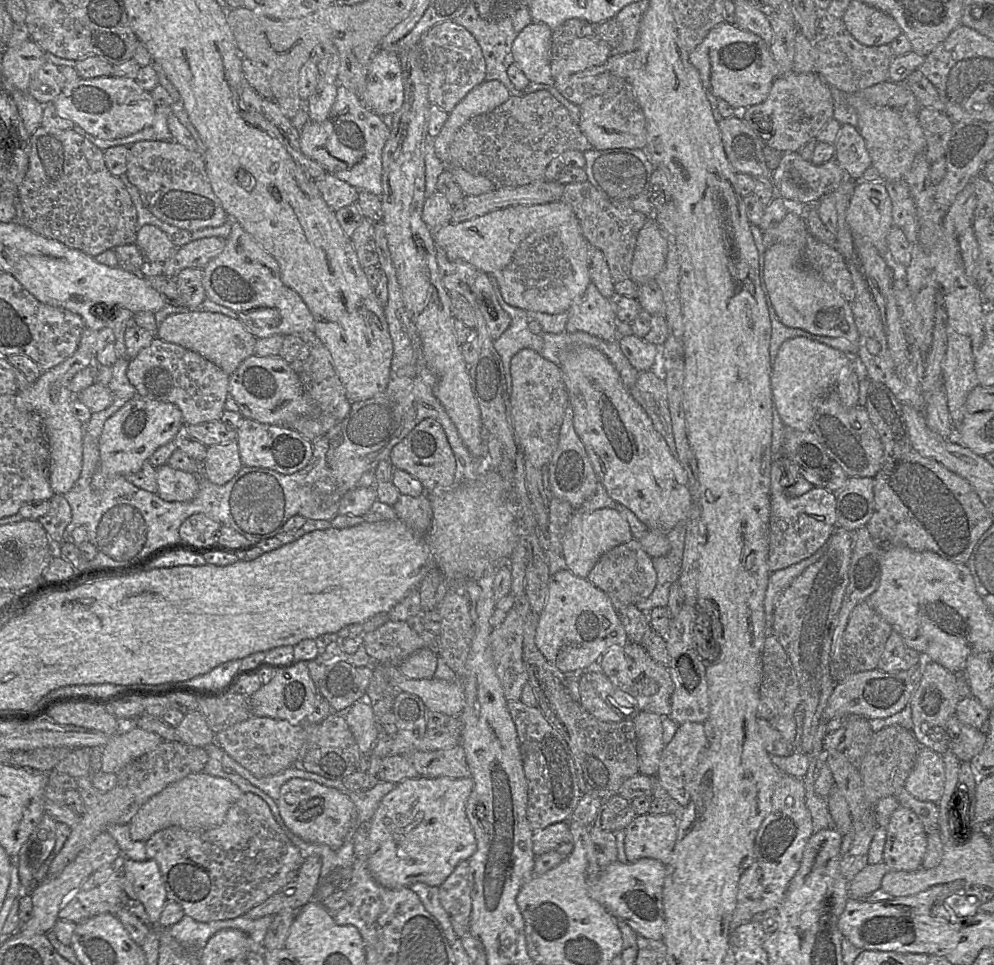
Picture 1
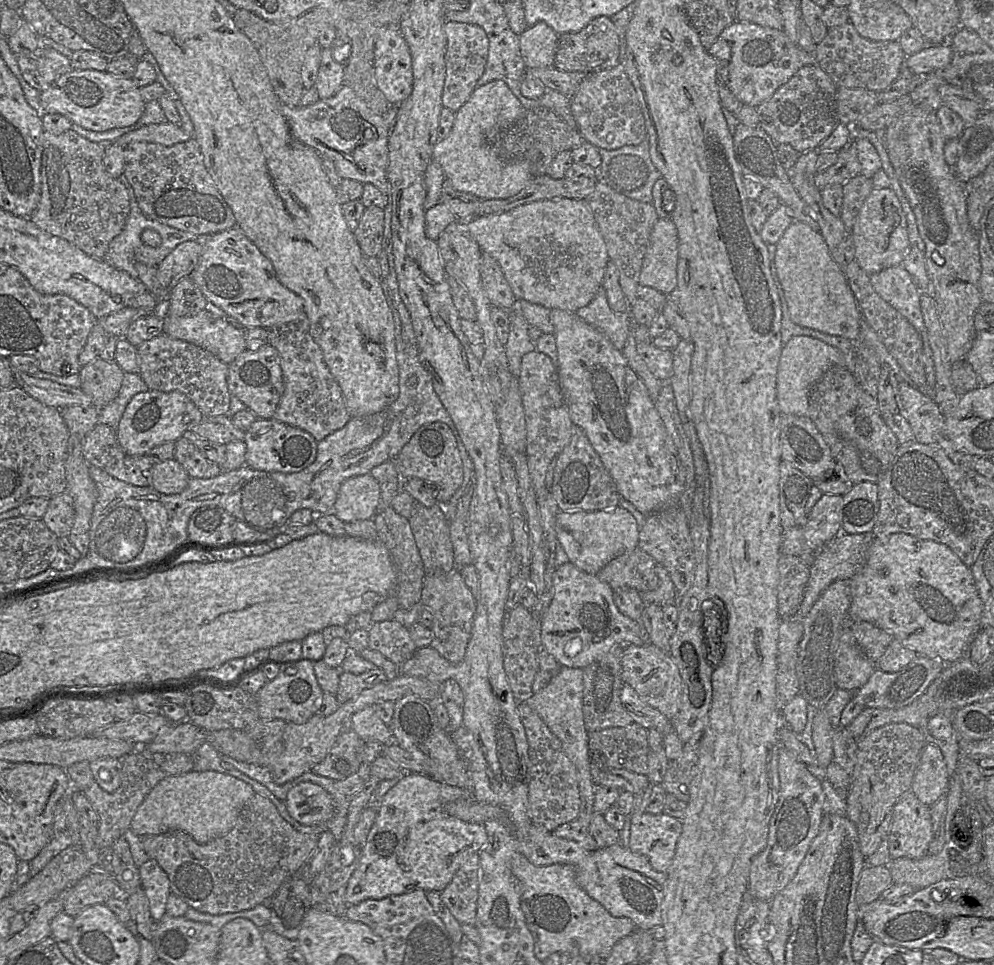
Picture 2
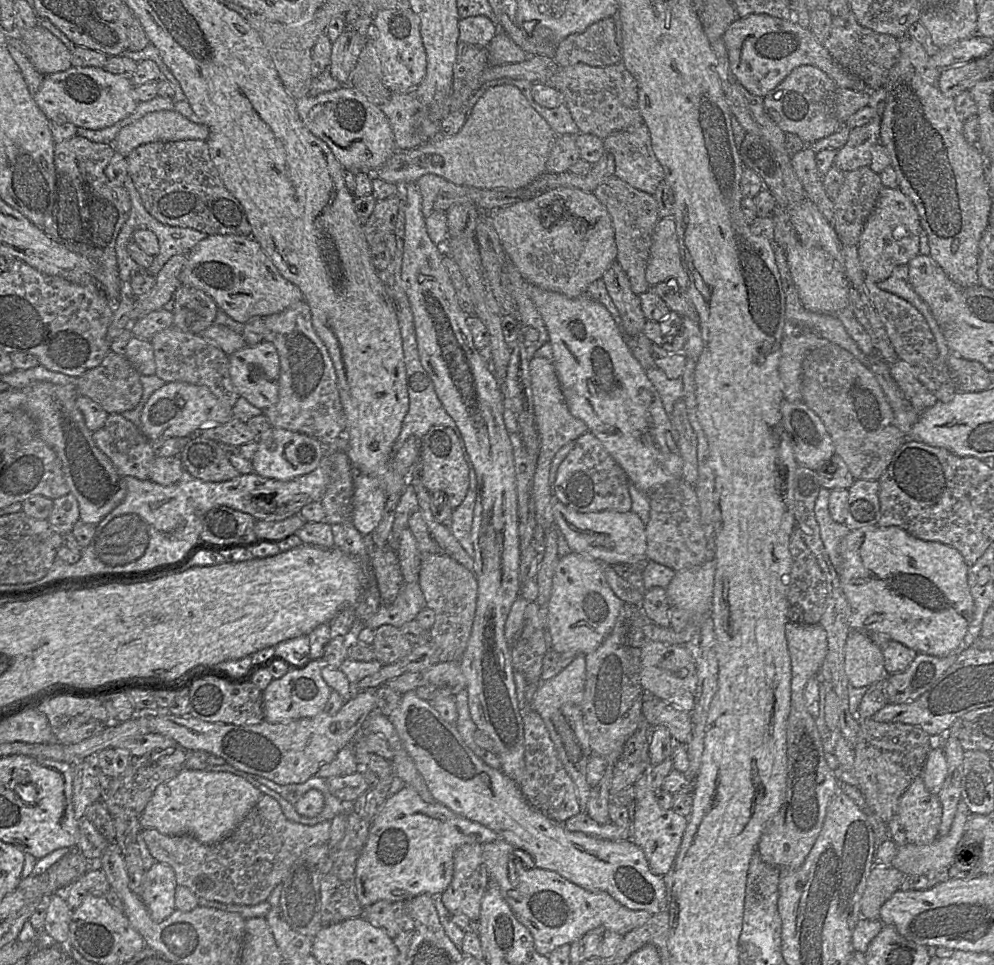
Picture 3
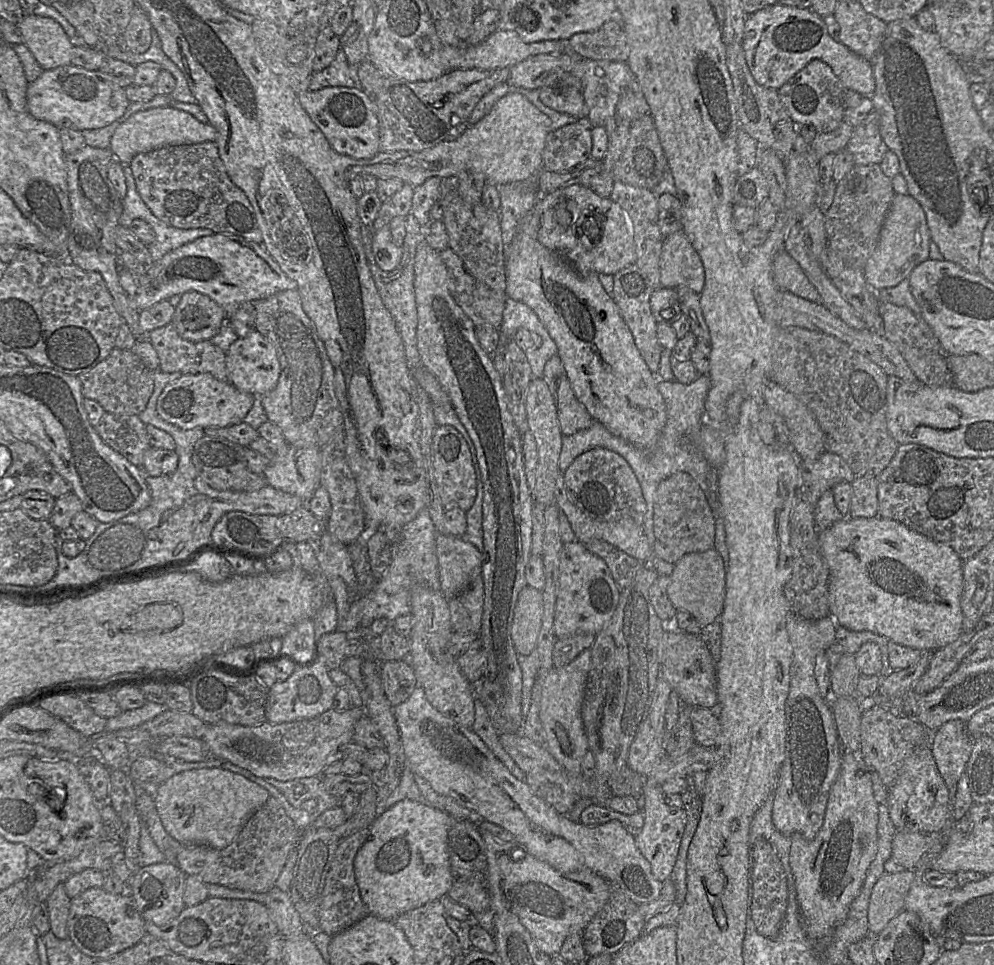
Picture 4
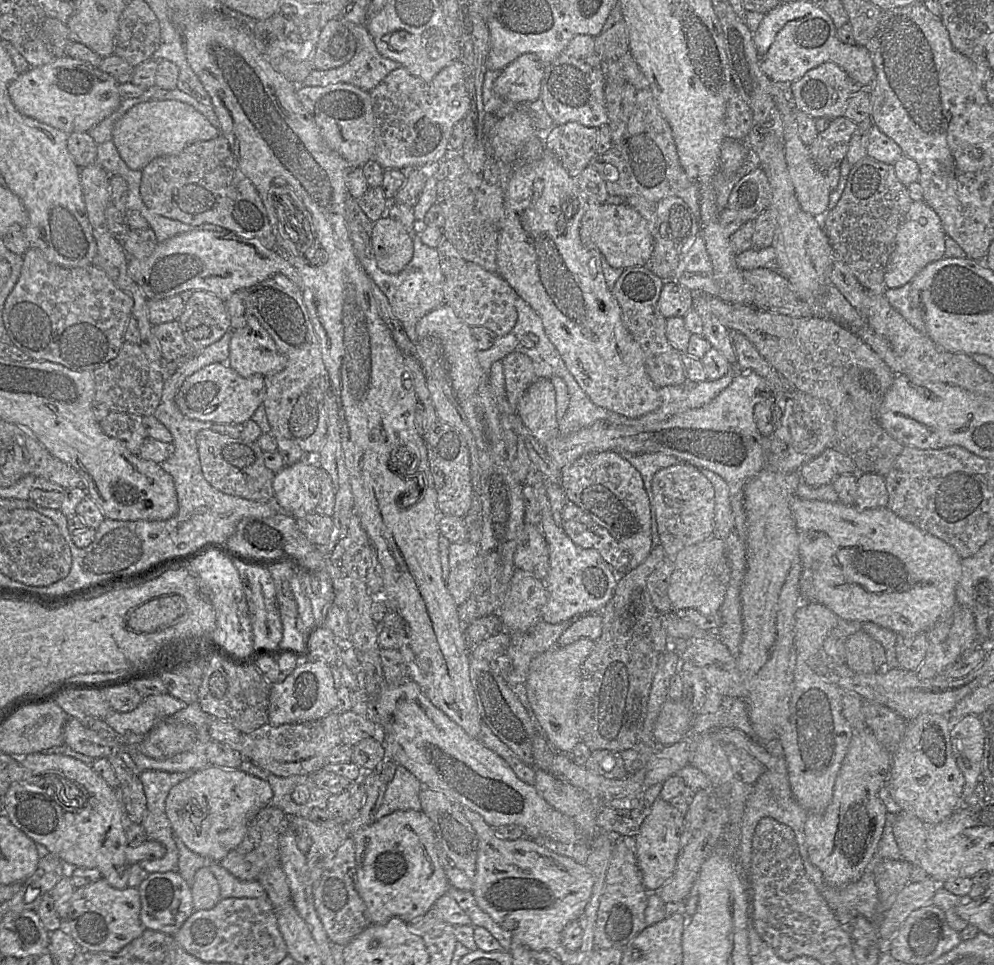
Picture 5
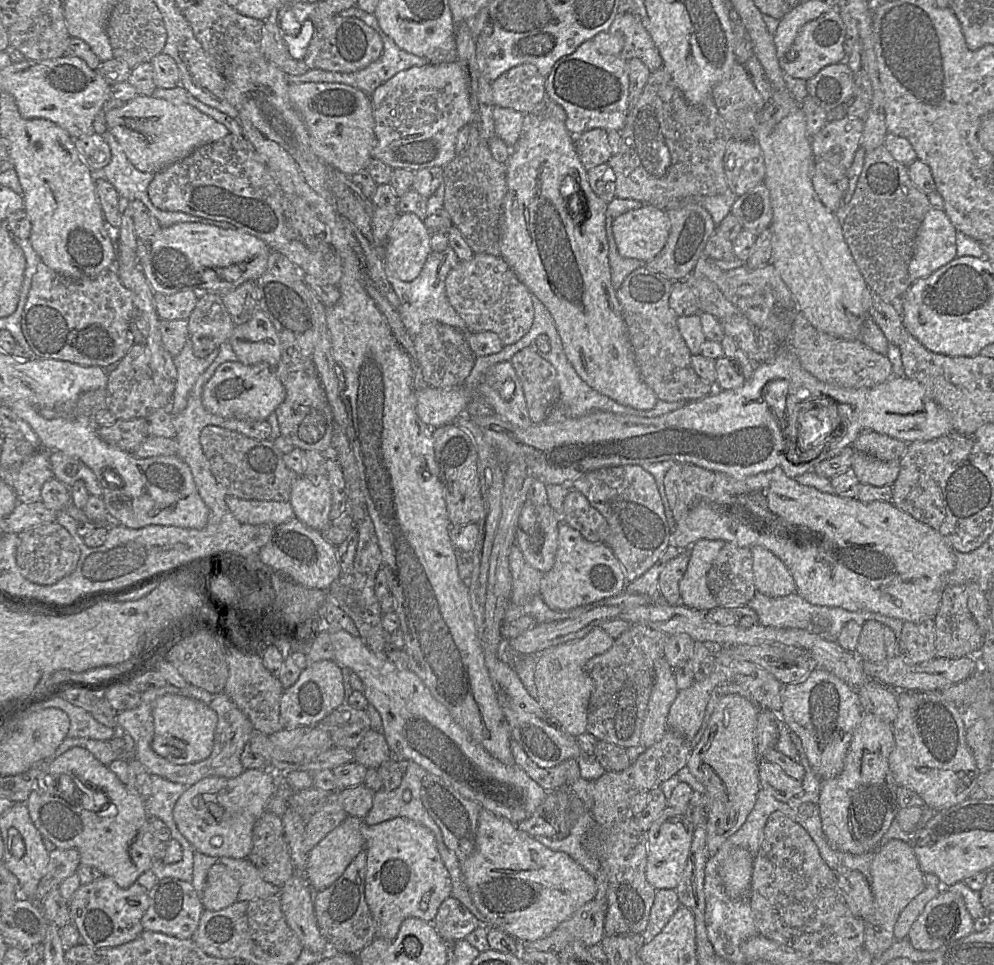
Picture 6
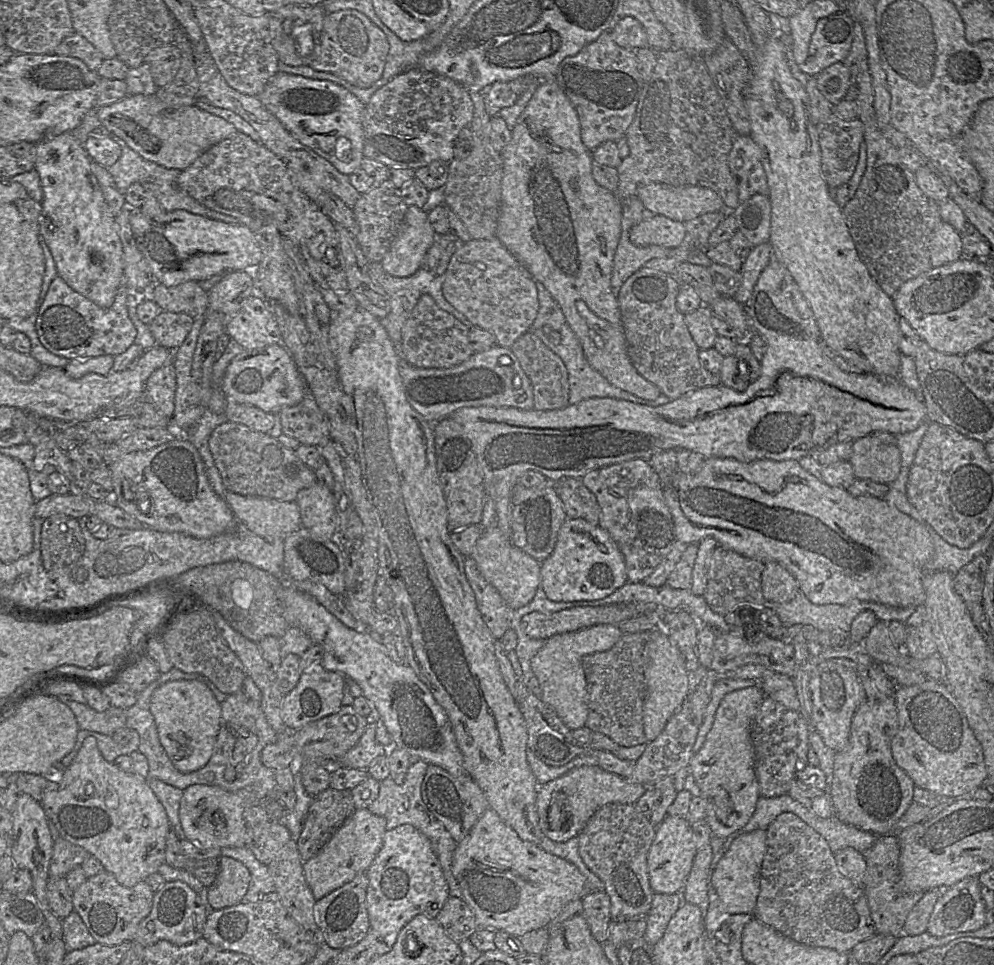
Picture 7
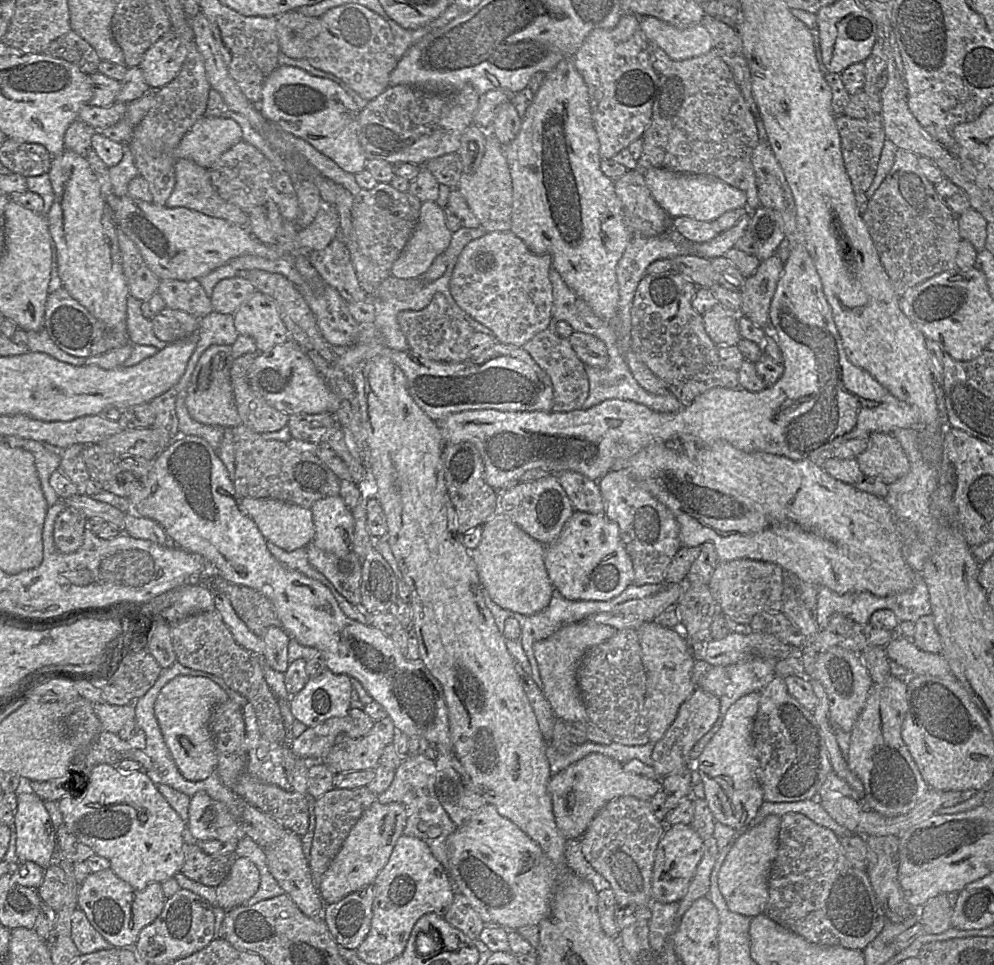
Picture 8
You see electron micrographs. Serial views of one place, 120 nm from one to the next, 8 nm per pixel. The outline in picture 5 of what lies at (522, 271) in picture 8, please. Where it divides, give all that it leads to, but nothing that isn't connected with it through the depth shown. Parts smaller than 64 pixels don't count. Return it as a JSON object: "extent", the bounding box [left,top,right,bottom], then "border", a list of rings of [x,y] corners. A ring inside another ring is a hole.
{"extent":[443,262,519,337],"border":[[[467,262],[464,274],[445,278],[443,293],[446,303],[470,327],[488,328],[502,337],[511,332],[517,322],[515,303],[519,297],[516,292],[498,273],[489,272],[478,264]]]}

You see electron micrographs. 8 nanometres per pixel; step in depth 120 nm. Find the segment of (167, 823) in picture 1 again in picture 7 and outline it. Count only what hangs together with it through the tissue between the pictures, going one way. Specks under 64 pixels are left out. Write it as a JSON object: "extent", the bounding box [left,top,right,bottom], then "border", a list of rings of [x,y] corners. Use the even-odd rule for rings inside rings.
{"extent":[179,784,250,848],"border":[[[195,784],[184,790],[179,817],[186,838],[204,848],[250,847],[242,799],[218,786]]]}

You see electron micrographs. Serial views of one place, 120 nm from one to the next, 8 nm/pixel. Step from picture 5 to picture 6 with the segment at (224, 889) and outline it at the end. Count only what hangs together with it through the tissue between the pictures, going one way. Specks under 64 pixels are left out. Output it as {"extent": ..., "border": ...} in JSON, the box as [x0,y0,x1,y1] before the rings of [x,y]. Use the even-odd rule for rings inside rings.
{"extent":[218,858,280,899],"border":[[[218,858],[238,878],[239,888],[236,898],[255,899],[278,895],[280,889],[266,882],[260,875],[256,865],[249,858]]]}

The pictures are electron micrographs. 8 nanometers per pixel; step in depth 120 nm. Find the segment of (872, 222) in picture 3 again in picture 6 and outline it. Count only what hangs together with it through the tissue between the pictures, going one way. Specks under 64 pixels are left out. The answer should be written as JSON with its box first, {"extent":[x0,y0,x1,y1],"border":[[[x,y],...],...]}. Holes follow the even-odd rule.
{"extent":[908,207,956,282],"border":[[[932,207],[917,232],[908,269],[911,282],[930,275],[955,257],[956,228],[944,210]]]}

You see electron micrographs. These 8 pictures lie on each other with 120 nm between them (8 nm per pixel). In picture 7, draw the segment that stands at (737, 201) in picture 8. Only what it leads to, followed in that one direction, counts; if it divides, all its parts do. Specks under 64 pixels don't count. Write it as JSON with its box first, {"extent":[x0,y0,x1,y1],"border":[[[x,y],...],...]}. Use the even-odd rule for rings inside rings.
{"extent":[637,183,726,222],"border":[[[650,183],[638,188],[637,197],[649,213],[679,222],[686,222],[706,213],[726,210],[723,200],[716,192],[701,186],[675,187]]]}

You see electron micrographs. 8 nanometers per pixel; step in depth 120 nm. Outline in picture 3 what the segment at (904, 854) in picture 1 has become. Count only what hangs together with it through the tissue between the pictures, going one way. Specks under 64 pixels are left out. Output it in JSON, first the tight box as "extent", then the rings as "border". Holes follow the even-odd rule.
{"extent":[888,775,941,846],"border":[[[918,775],[899,798],[897,809],[888,823],[889,838],[897,846],[930,844],[938,837],[941,817],[938,795],[930,793]]]}

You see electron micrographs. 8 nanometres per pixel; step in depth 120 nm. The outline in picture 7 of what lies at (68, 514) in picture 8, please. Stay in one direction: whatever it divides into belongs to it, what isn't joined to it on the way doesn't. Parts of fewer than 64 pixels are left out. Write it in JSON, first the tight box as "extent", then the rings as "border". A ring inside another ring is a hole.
{"extent":[40,514,85,571],"border":[[[58,514],[46,518],[41,526],[40,547],[42,564],[47,571],[78,561],[85,550],[78,519]]]}

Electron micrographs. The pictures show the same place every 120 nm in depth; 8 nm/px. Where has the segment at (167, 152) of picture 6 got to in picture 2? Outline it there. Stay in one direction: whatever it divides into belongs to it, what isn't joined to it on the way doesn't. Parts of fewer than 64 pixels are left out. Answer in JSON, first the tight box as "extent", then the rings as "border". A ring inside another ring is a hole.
{"extent":[114,121,193,147],"border":[[[166,121],[158,124],[148,124],[139,129],[125,133],[114,143],[121,147],[126,147],[133,142],[147,141],[159,143],[164,146],[171,146],[180,142],[185,142],[191,138],[193,138],[193,134],[186,132],[181,125],[175,125]]]}

